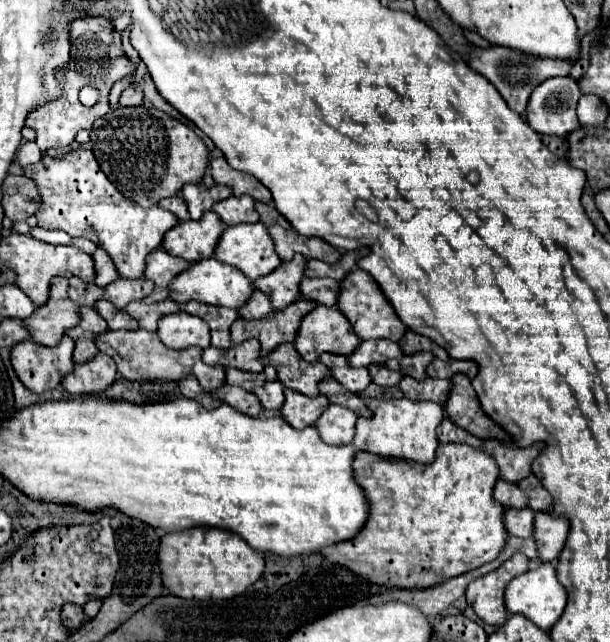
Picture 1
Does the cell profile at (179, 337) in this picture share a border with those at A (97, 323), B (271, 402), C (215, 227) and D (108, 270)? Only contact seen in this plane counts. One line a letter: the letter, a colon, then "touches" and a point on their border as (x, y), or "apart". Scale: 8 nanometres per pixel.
A: apart
B: apart
C: apart
D: apart

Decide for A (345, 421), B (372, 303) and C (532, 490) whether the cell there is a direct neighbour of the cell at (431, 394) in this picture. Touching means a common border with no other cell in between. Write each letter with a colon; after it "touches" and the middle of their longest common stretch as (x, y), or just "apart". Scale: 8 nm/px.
A: apart
B: apart
C: apart

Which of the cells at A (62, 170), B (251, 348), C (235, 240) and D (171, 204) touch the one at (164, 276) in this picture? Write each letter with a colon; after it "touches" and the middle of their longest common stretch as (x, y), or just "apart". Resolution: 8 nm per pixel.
A: touches (146, 259)
B: apart
C: apart
D: apart

